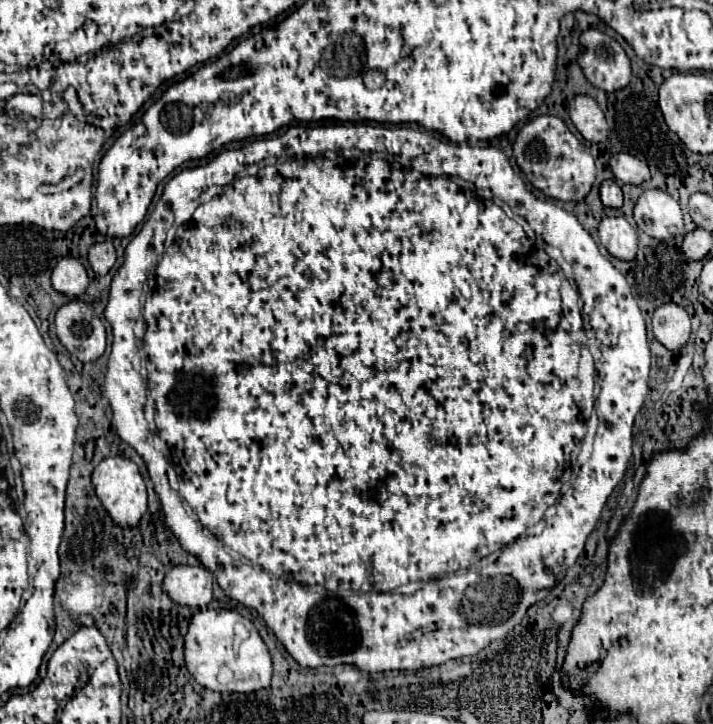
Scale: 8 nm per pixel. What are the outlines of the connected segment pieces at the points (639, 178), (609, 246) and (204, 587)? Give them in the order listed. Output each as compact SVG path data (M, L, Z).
M627 153L613 155L611 157L611 169L613 169L613 175L617 177L617 181L621 181L621 183L641 185L651 177L647 163L639 161L633 155L627 155Z
M607 217L599 225L601 245L617 259L631 261L637 255L637 233L623 217Z
M177 565L165 575L163 589L179 605L187 607L207 607L213 597L213 573L203 565Z

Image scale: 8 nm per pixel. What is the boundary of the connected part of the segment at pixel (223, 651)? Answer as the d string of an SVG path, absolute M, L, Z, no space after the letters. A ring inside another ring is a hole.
M205 609L191 617L189 631L185 635L185 667L193 675L193 679L211 691L235 691L235 693L251 693L259 689L267 689L271 683L271 655L263 639L251 621L241 617L229 609ZM243 621L249 629L249 639L241 649L233 649L233 627Z

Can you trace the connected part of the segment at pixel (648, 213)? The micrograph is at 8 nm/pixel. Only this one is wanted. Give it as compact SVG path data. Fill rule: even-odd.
M647 189L637 201L633 217L643 233L659 241L683 233L681 207L661 189Z

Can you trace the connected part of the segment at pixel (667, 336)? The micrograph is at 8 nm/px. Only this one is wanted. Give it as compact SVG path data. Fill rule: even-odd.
M665 303L653 313L653 335L669 351L679 351L685 347L691 335L691 321L683 307L677 303ZM665 319L665 323L661 323Z

